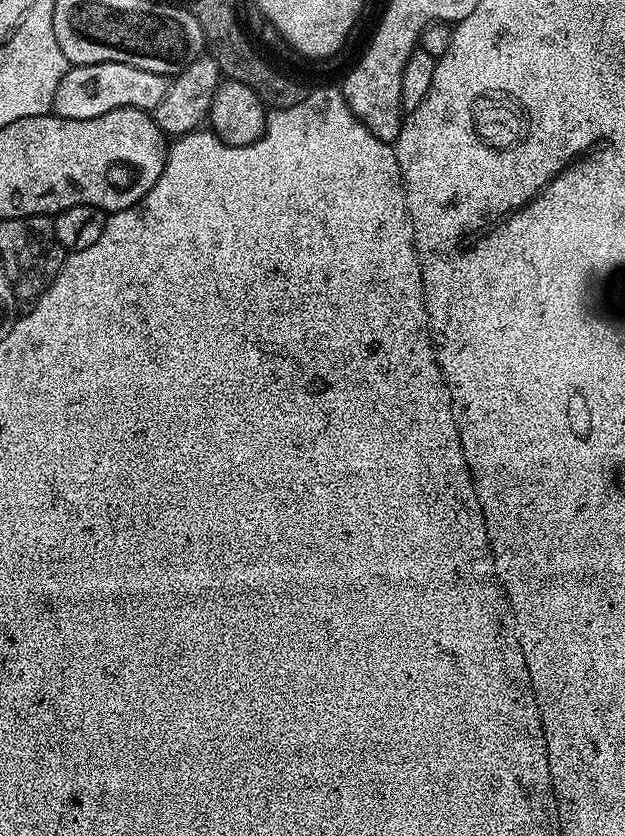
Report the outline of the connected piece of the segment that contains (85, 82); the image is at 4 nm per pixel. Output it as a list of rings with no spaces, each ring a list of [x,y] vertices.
[[[122,62],[78,64],[61,75],[58,90],[54,90],[52,112],[62,118],[79,120],[93,120],[119,108],[141,108],[151,113],[166,98],[169,83],[167,76],[154,74],[150,70],[138,70],[138,66],[126,66]]]

